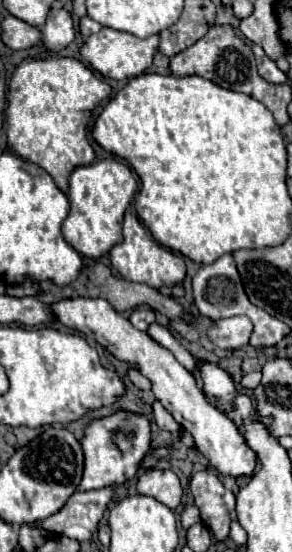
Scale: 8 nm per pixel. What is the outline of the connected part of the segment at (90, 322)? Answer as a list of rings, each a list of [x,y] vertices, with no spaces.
[[[65,299],[51,305],[51,311],[57,315],[57,321],[65,327],[77,329],[87,337],[93,337],[99,345],[107,347],[117,359],[135,365],[151,383],[155,397],[163,403],[163,407],[173,415],[177,423],[181,423],[195,439],[197,449],[209,459],[209,463],[225,477],[251,477],[257,467],[257,455],[247,445],[239,427],[215,409],[205,395],[199,391],[195,377],[157,341],[153,341],[145,331],[131,327],[131,323],[119,315],[105,299]]]

